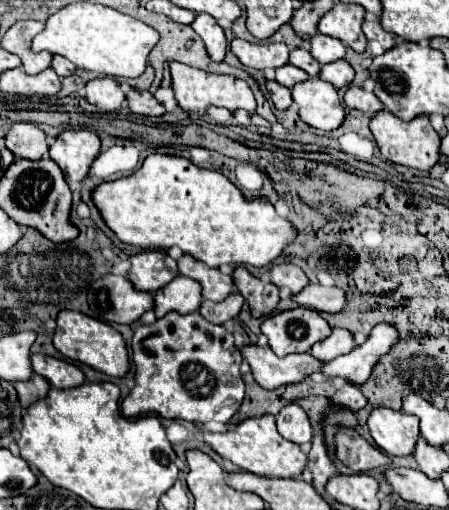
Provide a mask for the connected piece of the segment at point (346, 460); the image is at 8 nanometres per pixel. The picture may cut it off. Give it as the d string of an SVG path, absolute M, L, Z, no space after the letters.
M340 429L336 435L336 455L338 459L356 473L366 473L378 467L390 465L388 455L382 455L380 449L368 445L356 431Z

